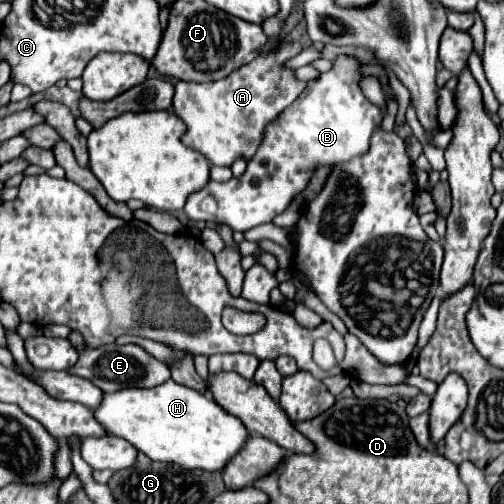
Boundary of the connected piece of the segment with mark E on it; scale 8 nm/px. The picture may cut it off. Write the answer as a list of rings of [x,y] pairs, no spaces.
[[[75,331],[69,335],[69,341],[73,341],[79,347],[79,351],[83,351],[83,359],[79,359],[69,369],[69,373],[91,379],[105,393],[121,391],[121,389],[129,389],[129,387],[147,387],[149,389],[149,387],[157,387],[157,385],[171,379],[169,365],[157,361],[153,355],[149,355],[139,345],[129,343],[129,345],[103,345],[99,349],[87,349],[87,345],[83,343],[83,337]]]

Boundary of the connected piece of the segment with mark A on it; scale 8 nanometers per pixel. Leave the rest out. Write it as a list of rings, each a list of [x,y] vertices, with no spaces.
[[[281,41],[267,55],[239,67],[239,71],[233,71],[225,79],[211,83],[179,81],[175,85],[171,109],[187,127],[181,137],[183,145],[201,151],[213,165],[231,167],[241,155],[251,159],[263,139],[263,127],[271,123],[271,119],[277,119],[277,115],[289,107],[305,87],[305,83],[295,81],[291,69],[283,67],[283,63],[299,51],[299,43]]]

